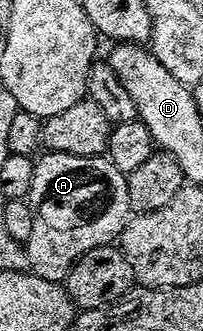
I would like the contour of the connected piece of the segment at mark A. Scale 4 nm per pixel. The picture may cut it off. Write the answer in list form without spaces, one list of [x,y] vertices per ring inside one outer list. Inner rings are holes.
[[[45,151],[34,160],[33,166],[35,179],[31,183],[31,191],[27,198],[29,208],[33,211],[31,239],[24,242],[25,254],[29,260],[28,272],[48,281],[61,283],[81,256],[86,255],[93,248],[112,246],[125,230],[125,223],[131,216],[127,177],[126,174],[120,173],[105,155],[80,157]]]

